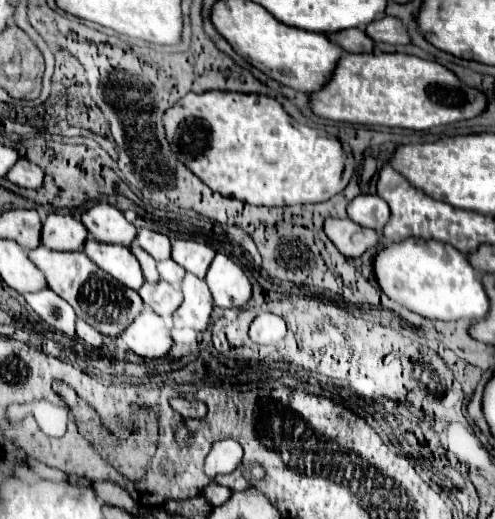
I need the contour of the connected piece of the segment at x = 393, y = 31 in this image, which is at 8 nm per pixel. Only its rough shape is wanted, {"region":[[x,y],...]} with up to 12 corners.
{"region":[[392,16],[370,24],[374,42],[410,44],[408,28]]}

